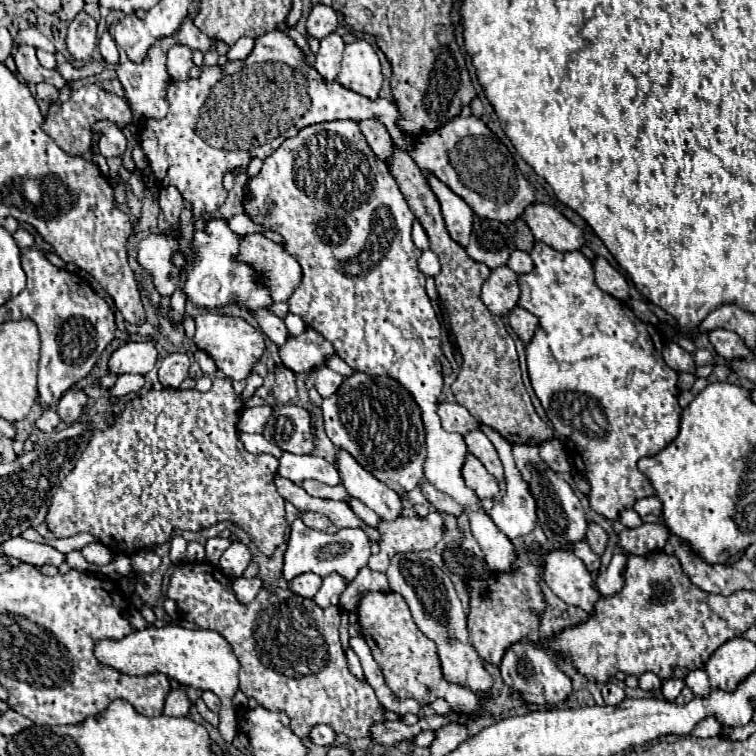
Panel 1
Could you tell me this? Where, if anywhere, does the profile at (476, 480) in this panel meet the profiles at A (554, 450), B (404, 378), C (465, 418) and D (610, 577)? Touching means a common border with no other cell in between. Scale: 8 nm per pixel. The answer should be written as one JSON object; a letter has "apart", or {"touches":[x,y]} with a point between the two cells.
{"A":"apart","B":{"touches":[464,481]},"C":"apart","D":"apart"}

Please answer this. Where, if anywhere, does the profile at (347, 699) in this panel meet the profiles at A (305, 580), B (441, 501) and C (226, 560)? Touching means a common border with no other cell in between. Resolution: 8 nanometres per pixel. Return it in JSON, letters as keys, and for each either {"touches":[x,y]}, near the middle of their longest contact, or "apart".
{"A":{"touches":[299,594]},"B":"apart","C":{"touches":[224,573]}}

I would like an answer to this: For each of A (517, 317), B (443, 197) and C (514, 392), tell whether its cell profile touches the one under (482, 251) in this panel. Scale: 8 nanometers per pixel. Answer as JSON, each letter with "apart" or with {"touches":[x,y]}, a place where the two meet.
{"A":"apart","B":{"touches":[470,234]},"C":{"touches":[476,260]}}

